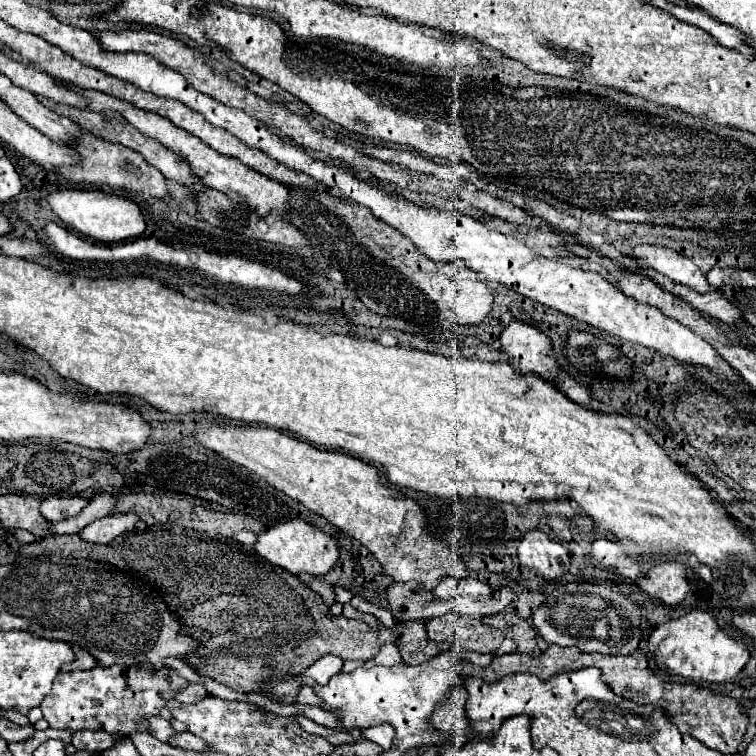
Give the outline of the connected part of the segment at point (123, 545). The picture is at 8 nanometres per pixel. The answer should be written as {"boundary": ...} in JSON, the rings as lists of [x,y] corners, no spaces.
{"boundary":[[[159,524],[139,532],[129,532],[127,536],[117,536],[109,544],[91,544],[81,540],[79,534],[67,536],[51,536],[33,544],[25,544],[19,550],[25,556],[65,556],[65,558],[87,558],[95,562],[111,564],[119,570],[131,570],[147,578],[149,586],[157,590],[163,602],[169,606],[171,614],[177,614],[177,620],[183,624],[181,634],[191,636],[193,640],[201,642],[193,652],[185,654],[185,664],[195,668],[195,672],[203,678],[213,678],[235,692],[247,694],[257,692],[269,698],[267,682],[269,678],[281,676],[297,676],[307,670],[319,658],[333,654],[343,660],[371,660],[377,656],[383,644],[397,644],[401,658],[405,664],[415,666],[421,664],[449,648],[449,644],[429,640],[425,632],[425,622],[409,620],[397,622],[393,628],[385,628],[379,624],[371,628],[363,620],[349,620],[345,616],[329,616],[329,608],[323,604],[321,596],[315,594],[309,586],[305,586],[297,576],[291,572],[277,568],[257,556],[251,548],[239,546],[233,538],[213,540],[205,532],[189,530],[175,524]]]}

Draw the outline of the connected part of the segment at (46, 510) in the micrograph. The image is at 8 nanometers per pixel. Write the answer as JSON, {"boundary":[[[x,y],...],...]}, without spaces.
{"boundary":[[[69,496],[69,498],[47,498],[41,502],[41,514],[49,522],[67,520],[71,516],[77,516],[85,506],[89,504],[83,496]]]}

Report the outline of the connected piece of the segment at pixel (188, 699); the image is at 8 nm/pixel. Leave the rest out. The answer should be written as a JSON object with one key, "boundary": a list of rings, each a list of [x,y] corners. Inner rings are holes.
{"boundary":[[[189,684],[183,692],[175,696],[175,700],[181,704],[195,704],[195,702],[201,702],[205,696],[207,696],[205,684]]]}

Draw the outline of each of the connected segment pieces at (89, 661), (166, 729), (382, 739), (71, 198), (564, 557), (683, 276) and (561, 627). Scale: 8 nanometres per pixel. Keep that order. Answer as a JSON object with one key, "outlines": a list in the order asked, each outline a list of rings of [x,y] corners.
{"outlines":[[[[75,646],[75,662],[67,664],[63,670],[67,670],[67,672],[71,672],[71,670],[91,670],[95,666],[97,666],[97,660],[87,650]]],[[[149,718],[149,732],[151,736],[155,736],[161,742],[169,742],[171,736],[175,736],[175,730],[171,728],[171,724],[165,718]]],[[[379,724],[379,726],[371,726],[371,728],[365,728],[363,730],[363,736],[367,740],[373,740],[381,746],[391,746],[391,740],[393,740],[393,726],[391,724]]],[[[61,190],[51,194],[47,202],[67,226],[71,226],[75,232],[95,242],[105,242],[105,244],[121,242],[137,238],[145,230],[145,218],[141,214],[141,208],[127,198],[103,194],[99,190]]],[[[531,530],[519,540],[519,562],[533,574],[555,580],[569,570],[569,550],[553,542],[545,532]]],[[[637,246],[635,256],[645,258],[647,264],[655,272],[671,278],[673,282],[679,282],[693,290],[709,290],[711,288],[707,284],[707,278],[701,274],[701,270],[689,258],[685,258],[673,250],[659,248],[659,246]]],[[[575,580],[555,588],[533,614],[539,634],[557,646],[577,646],[581,652],[599,654],[633,654],[643,640],[641,606],[629,596],[609,588],[607,584]]]]}

